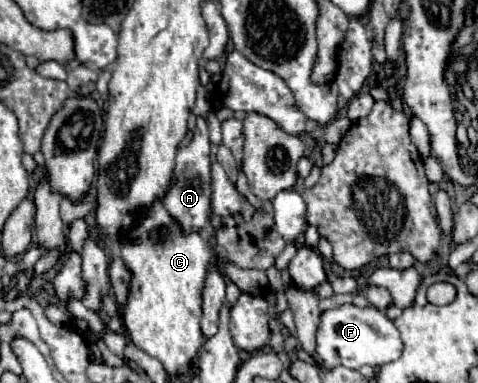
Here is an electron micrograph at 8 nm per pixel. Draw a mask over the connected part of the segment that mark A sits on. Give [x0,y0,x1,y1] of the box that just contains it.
[162,116,210,232]

